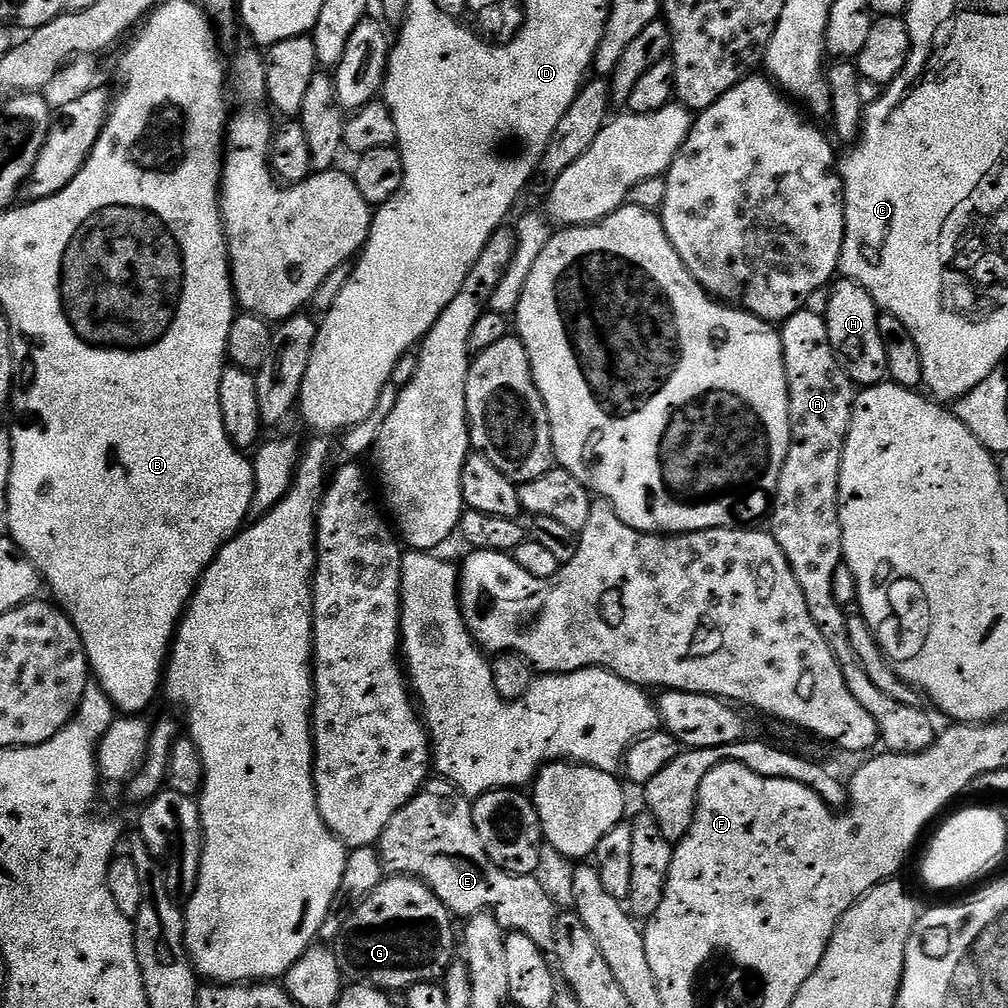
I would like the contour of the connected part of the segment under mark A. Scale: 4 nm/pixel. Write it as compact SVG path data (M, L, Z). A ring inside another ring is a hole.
M808 311L799 312L784 321L779 333L784 347L784 365L788 379L792 445L786 454L786 462L782 466L782 478L778 478L776 498L772 501L770 531L778 542L778 546L782 546L782 554L786 554L790 562L790 570L794 570L794 578L798 578L802 598L806 598L806 606L810 609L810 618L814 618L818 630L822 630L822 638L826 638L826 642L832 647L832 653L836 655L836 661L842 670L842 678L846 678L846 686L850 686L850 694L854 694L854 698L858 698L858 702L866 706L866 714L874 718L879 743L884 744L883 747L887 751L895 752L897 756L918 754L929 748L936 740L938 728L932 725L932 720L924 713L923 707L902 706L902 702L894 702L894 698L882 694L882 690L878 690L878 686L870 682L866 670L862 670L862 662L858 662L858 654L854 654L854 646L850 646L849 613L845 605L840 604L838 598L834 598L834 570L838 570L838 566L844 563L840 503L838 502L840 467L844 443L852 421L852 404L856 401L857 389L830 342L828 321L824 316Z

